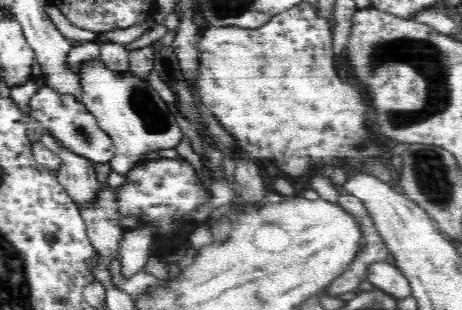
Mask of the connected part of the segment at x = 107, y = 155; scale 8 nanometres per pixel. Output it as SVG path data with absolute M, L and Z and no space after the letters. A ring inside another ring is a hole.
M48 86L42 87L32 96L29 102L29 116L35 118L40 126L51 134L64 149L78 154L92 163L109 163L116 156L116 148L110 135L98 126L96 117L72 94L59 94Z

